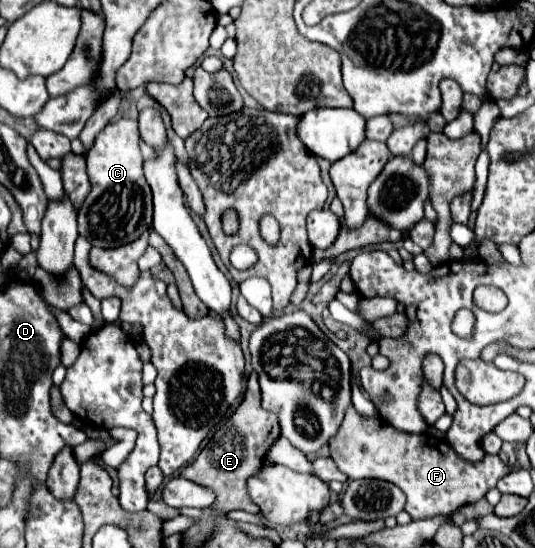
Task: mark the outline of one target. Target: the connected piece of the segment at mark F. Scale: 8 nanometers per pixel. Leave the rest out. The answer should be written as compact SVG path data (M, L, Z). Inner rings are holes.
M354 407L346 409L344 421L336 433L336 437L332 437L332 441L328 441L330 447L330 459L336 463L336 467L348 475L348 479L382 479L382 481L390 481L394 485L398 485L400 489L404 489L408 501L406 501L406 511L410 513L412 519L428 519L434 515L452 515L454 511L458 511L458 507L468 505L468 503L476 503L480 501L488 489L496 487L496 483L514 471L512 465L504 465L500 461L498 455L484 455L482 461L464 461L460 455L456 455L456 451L444 441L434 437L432 433L406 433L400 429L394 429L392 425L388 425L380 415L374 417L364 417L360 415Z

